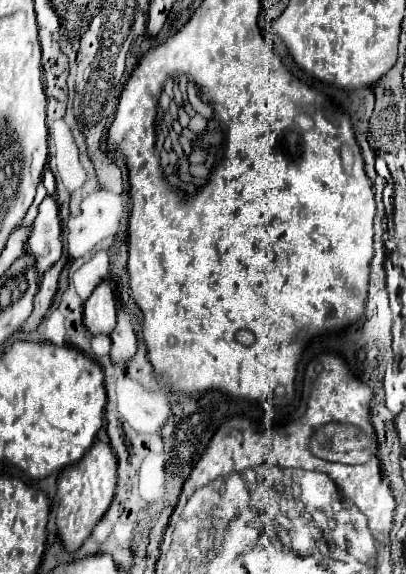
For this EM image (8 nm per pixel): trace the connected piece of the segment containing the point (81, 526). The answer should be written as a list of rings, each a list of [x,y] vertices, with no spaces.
[[[95,441],[91,449],[71,467],[63,469],[59,475],[57,485],[57,497],[59,497],[59,509],[57,509],[57,529],[59,537],[69,553],[75,553],[83,541],[89,537],[97,521],[105,515],[105,511],[111,505],[111,499],[115,495],[115,483],[117,483],[117,457],[109,443]]]

